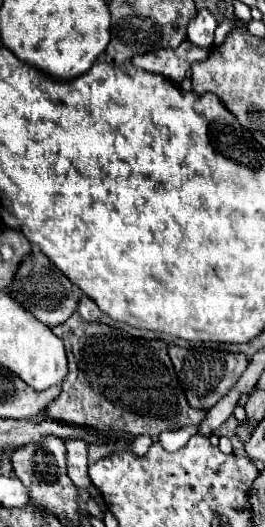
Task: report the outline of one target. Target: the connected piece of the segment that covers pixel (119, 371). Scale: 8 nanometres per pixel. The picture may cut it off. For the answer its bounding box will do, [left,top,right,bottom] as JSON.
[46,313,206,437]

